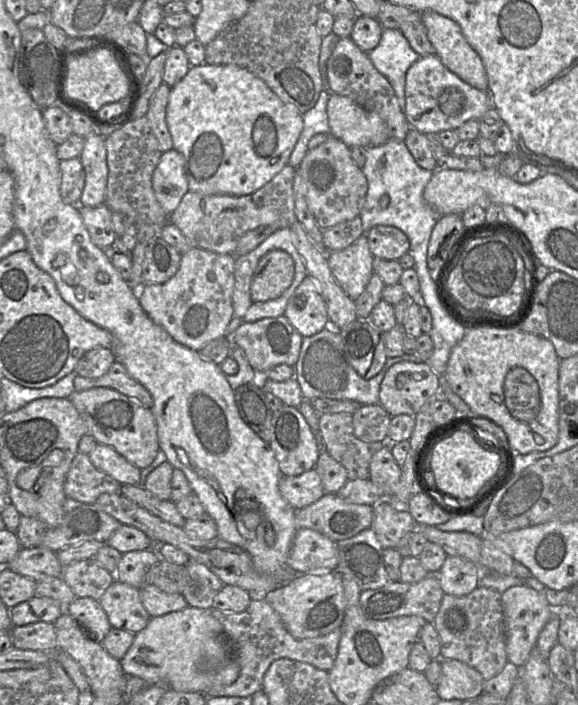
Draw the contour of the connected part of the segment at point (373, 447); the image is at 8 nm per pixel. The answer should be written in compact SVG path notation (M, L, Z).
M352 414L319 415L319 437L325 450L346 470L348 480L369 479L372 456L385 444L365 442L354 434Z

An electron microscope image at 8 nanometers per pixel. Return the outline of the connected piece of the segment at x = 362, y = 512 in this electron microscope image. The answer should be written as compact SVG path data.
M325 493L315 503L296 510L297 529L309 528L338 542L371 527L373 505L348 503L334 493Z

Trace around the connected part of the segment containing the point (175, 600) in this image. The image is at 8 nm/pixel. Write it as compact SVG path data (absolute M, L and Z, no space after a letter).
M144 584L139 588L142 604L150 617L176 612L188 606L180 593L167 593L154 585Z

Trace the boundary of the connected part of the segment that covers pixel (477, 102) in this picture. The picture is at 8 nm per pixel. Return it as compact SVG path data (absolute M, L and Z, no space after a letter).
M435 54L420 56L406 72L404 114L410 127L423 134L456 130L468 120L480 119L490 107L493 106L488 91L464 82Z

